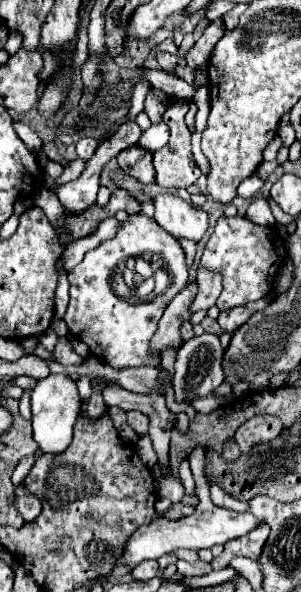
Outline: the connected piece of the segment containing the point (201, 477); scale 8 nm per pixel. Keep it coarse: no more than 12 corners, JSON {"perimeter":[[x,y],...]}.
{"perimeter":[[204,449],[189,458],[198,506],[180,520],[154,518],[130,536],[130,568],[178,548],[202,550],[264,520],[212,504]]}

